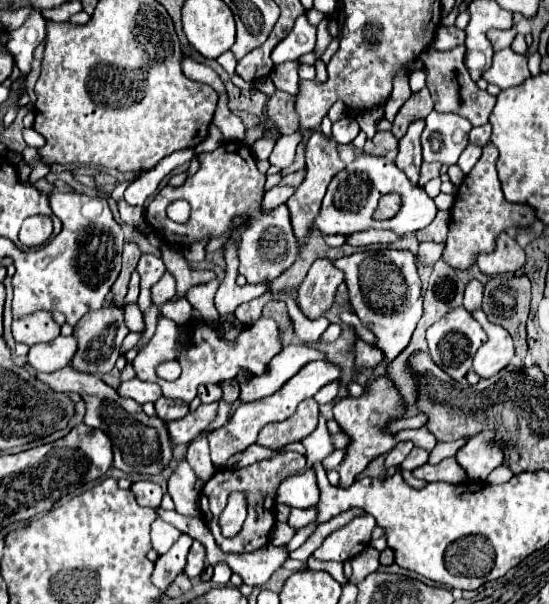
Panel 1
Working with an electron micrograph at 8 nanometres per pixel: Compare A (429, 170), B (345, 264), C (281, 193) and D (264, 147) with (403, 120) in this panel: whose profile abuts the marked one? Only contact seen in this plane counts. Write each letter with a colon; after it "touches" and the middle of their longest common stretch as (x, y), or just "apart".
A: apart
B: apart
C: apart
D: apart

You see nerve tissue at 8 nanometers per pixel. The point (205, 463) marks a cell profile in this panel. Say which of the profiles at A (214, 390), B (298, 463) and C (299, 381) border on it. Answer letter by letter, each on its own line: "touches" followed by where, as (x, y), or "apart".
A: apart
B: touches (210, 477)
C: touches (209, 449)

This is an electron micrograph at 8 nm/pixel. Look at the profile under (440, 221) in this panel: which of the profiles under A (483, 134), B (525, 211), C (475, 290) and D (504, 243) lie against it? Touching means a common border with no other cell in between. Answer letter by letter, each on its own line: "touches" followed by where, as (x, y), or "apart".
A: apart
B: touches (447, 227)
C: apart
D: apart

